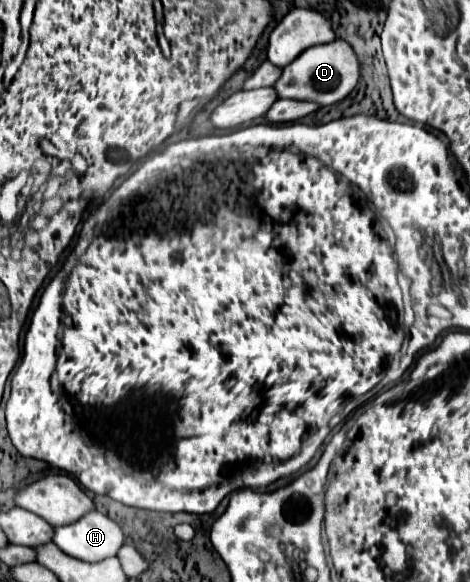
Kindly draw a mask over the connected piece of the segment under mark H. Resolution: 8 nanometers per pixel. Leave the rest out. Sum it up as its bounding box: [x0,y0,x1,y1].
[53,511,125,563]

